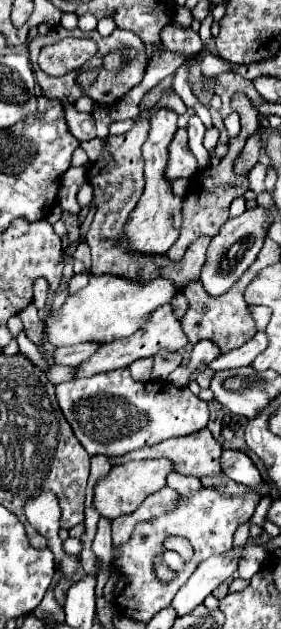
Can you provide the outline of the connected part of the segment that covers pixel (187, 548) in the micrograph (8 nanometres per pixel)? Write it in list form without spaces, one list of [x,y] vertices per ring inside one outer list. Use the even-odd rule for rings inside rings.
[[[169,537],[163,545],[173,545],[173,551],[177,551],[177,553],[193,553],[193,549],[191,549],[191,543],[187,543],[183,537]]]

